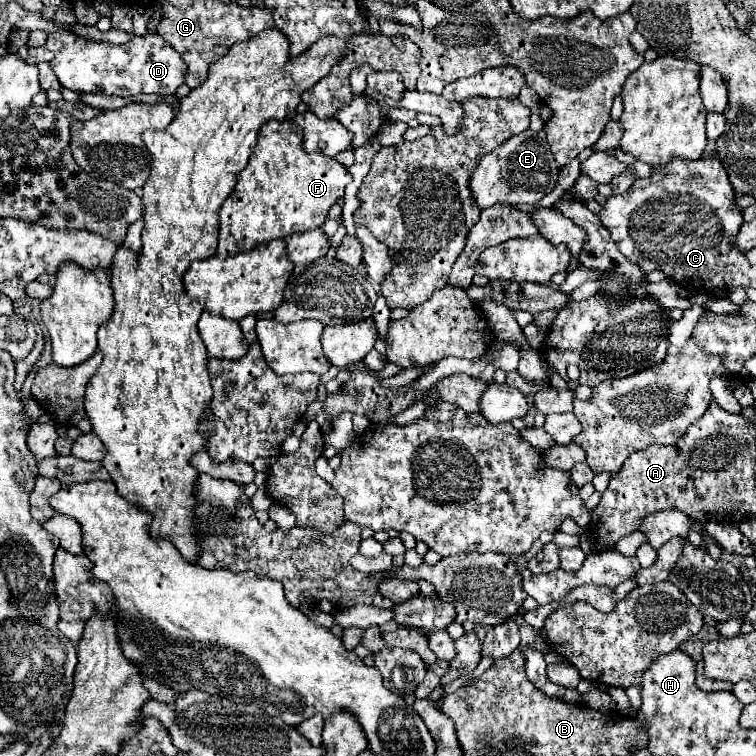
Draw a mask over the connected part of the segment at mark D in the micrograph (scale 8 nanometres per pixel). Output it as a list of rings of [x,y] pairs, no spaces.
[[[57,31],[47,37],[45,49],[53,51],[55,57],[51,61],[51,69],[57,75],[59,83],[79,95],[83,93],[103,93],[103,95],[139,95],[139,93],[175,93],[177,87],[185,83],[185,63],[181,55],[157,33],[149,33],[145,37],[133,37],[129,43],[113,45],[113,43],[95,43],[73,31]]]

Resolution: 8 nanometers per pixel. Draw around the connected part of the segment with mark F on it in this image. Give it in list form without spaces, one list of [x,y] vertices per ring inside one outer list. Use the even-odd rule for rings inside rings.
[[[271,119],[261,127],[249,163],[237,175],[235,191],[219,209],[219,259],[251,251],[265,241],[285,239],[291,233],[317,229],[325,223],[329,209],[343,195],[351,175],[333,157],[305,153],[301,141],[301,129],[291,119]]]

